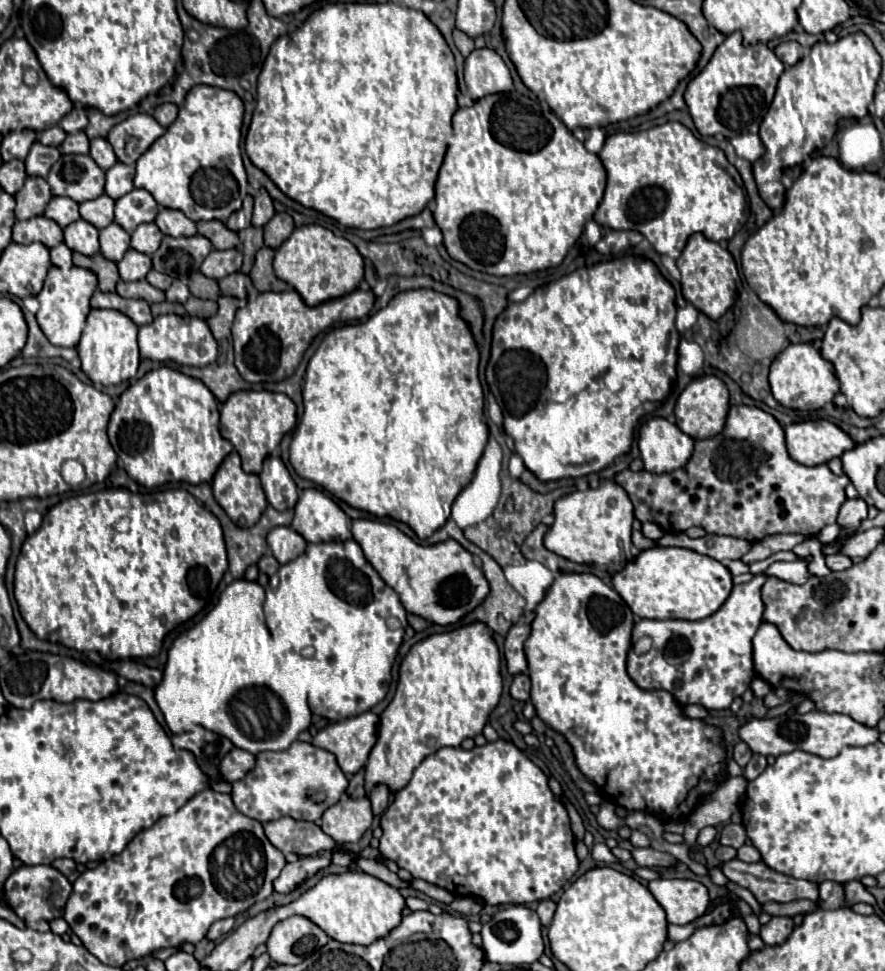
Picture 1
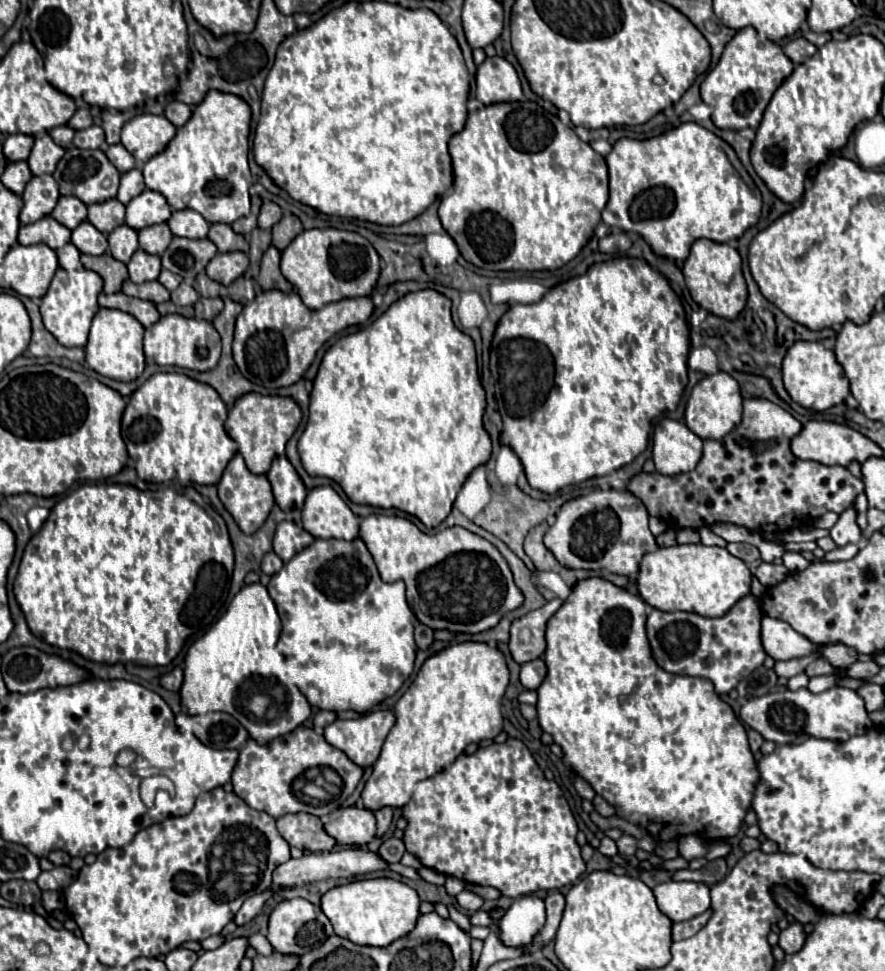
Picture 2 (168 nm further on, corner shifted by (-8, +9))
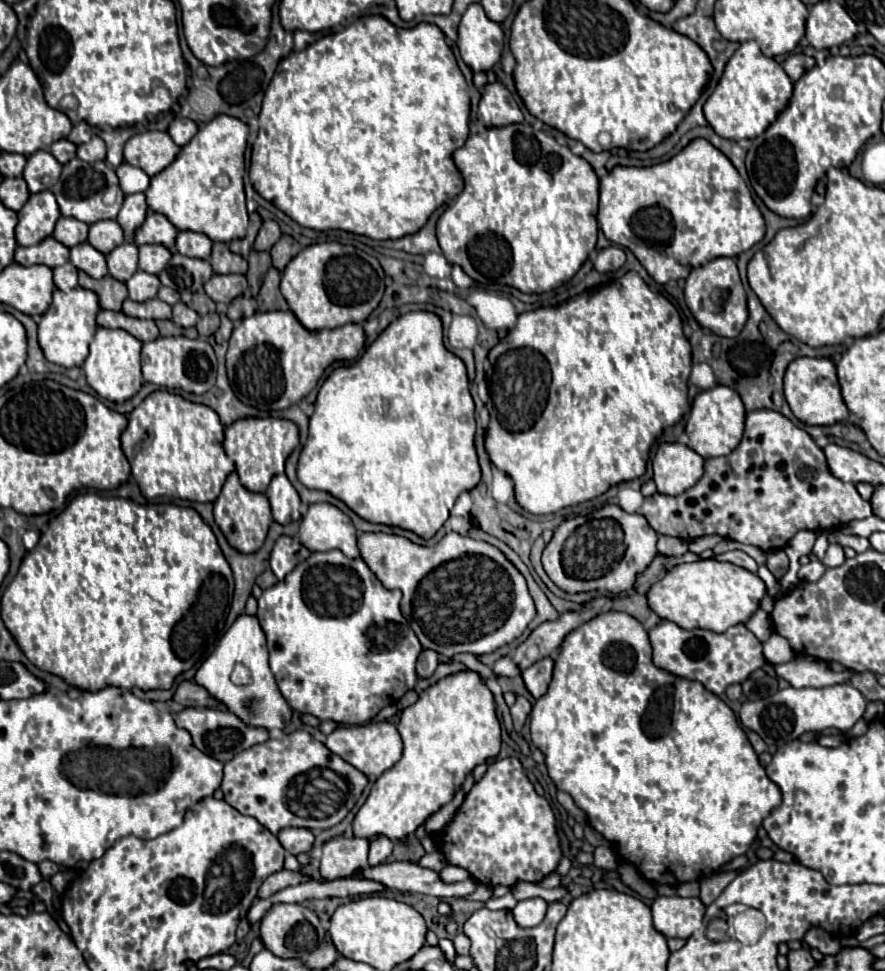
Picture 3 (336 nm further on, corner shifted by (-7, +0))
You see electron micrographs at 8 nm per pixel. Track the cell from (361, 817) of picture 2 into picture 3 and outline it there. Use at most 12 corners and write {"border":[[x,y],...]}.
{"border":[[338,836],[322,848],[324,880],[368,866],[368,840]]}

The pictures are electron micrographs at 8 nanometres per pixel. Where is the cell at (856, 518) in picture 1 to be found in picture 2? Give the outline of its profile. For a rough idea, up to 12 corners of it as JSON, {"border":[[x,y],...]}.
{"border":[[849,507],[839,515],[829,535],[843,547],[859,543],[857,511]]}

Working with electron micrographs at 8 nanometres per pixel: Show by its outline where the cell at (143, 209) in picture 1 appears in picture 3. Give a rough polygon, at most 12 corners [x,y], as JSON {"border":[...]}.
{"border":[[148,212],[136,232],[138,246],[174,248],[178,230],[162,214]]}

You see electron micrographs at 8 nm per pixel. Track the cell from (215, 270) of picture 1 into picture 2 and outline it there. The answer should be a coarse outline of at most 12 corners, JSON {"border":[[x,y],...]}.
{"border":[[241,251],[217,253],[207,275],[229,285],[245,273],[249,257]]}

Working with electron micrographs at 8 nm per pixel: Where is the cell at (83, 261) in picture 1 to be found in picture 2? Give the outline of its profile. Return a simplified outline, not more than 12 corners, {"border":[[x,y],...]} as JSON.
{"border":[[111,253],[81,255],[83,267],[103,277],[105,293],[121,291],[125,263]]}

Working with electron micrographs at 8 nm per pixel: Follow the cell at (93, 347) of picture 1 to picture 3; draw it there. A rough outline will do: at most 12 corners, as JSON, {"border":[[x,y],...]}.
{"border":[[98,328],[82,364],[100,398],[142,386],[140,348],[126,330]]}

